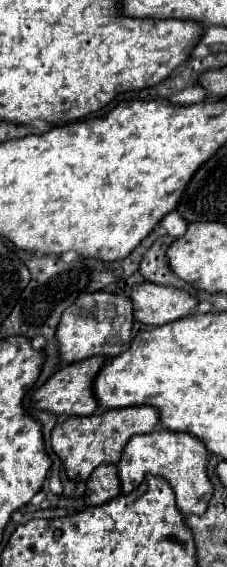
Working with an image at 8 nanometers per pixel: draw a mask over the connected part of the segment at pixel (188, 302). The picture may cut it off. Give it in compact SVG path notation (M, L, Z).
M156 283L136 285L130 293L134 303L134 319L146 325L164 325L192 315L198 299L182 289Z

